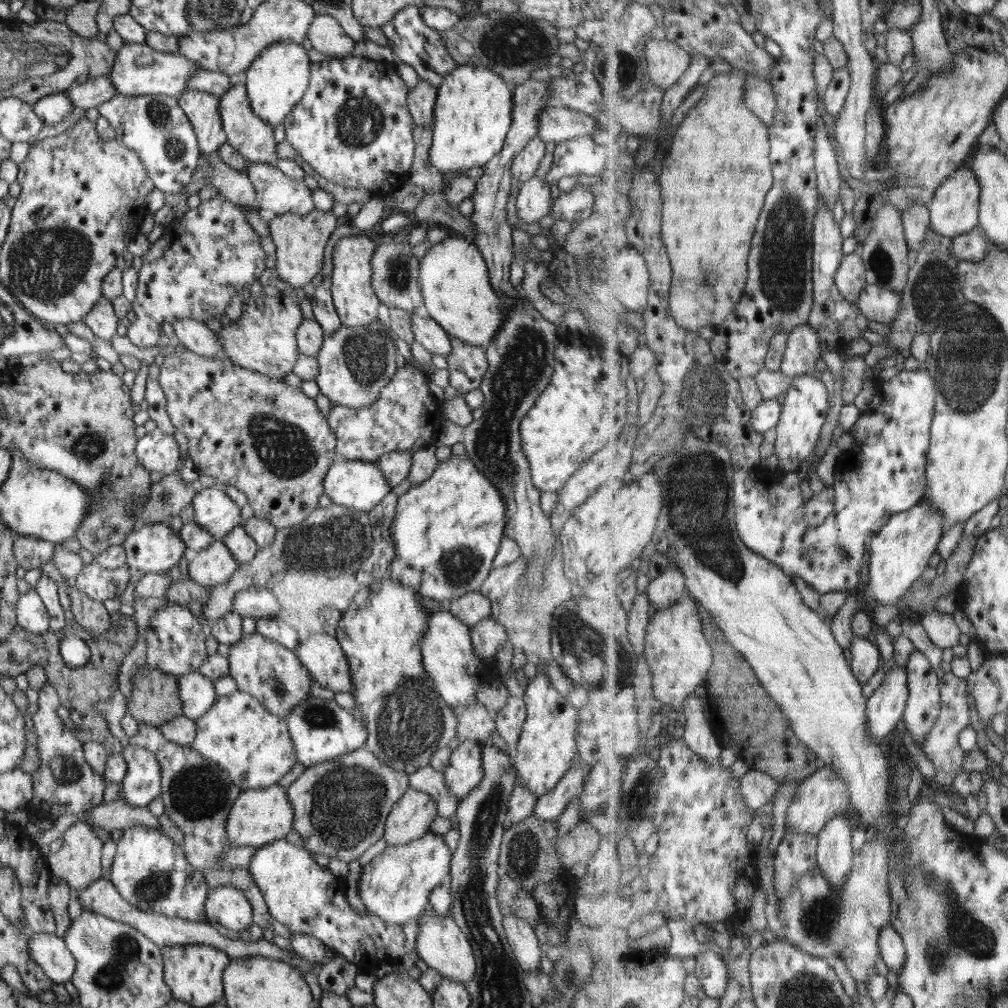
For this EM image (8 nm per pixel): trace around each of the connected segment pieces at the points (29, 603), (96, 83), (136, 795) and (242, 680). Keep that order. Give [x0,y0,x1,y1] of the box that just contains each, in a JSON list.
[[15,590,50,634],[66,75,117,108],[120,745,161,807],[229,632,313,719]]

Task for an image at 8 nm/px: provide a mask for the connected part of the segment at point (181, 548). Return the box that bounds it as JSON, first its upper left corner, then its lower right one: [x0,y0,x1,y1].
[123,523,190,574]

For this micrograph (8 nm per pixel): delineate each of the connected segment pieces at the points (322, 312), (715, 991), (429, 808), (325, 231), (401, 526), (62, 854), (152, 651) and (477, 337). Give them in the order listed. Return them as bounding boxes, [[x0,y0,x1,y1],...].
[[311,277,341,334],[696,950,730,998],[383,788,438,846],[269,209,341,287],[390,456,506,603],[43,822,105,895],[143,601,208,675],[419,237,512,348]]

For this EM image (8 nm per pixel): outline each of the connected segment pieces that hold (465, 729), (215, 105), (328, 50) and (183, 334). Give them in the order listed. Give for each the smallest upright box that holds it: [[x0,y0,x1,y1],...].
[[452,700,497,742],[179,89,227,155],[306,14,356,58],[172,319,226,358]]

